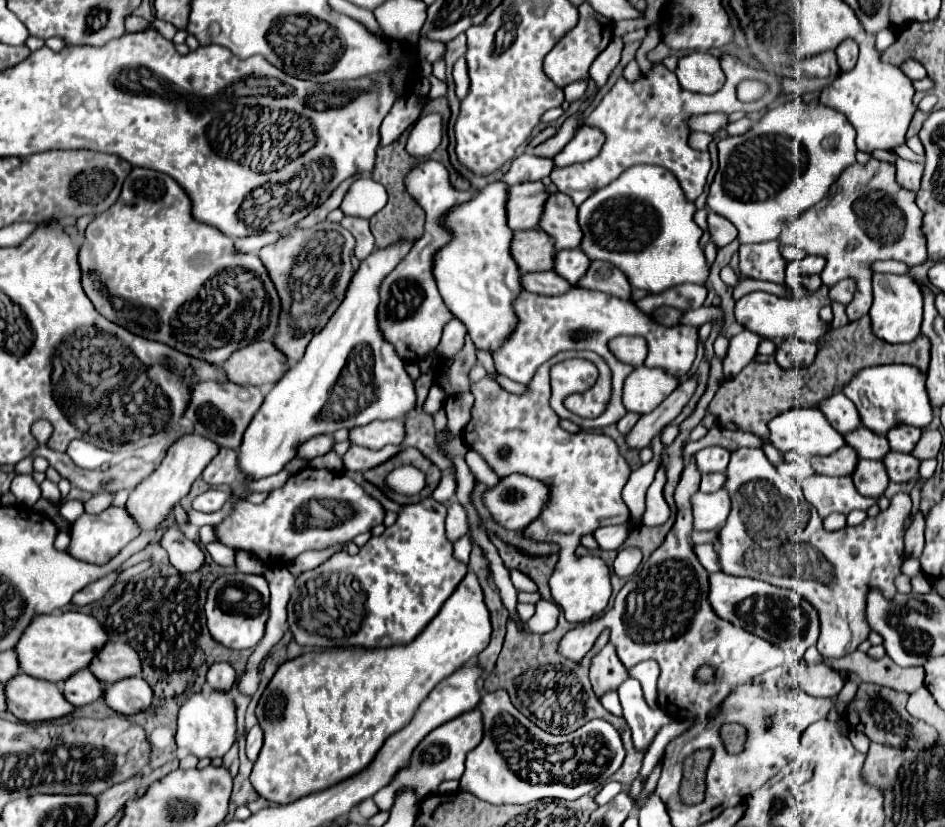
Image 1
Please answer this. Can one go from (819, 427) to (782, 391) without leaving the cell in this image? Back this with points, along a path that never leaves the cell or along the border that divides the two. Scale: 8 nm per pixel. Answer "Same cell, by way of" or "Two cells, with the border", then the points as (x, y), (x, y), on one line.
Two cells, with the border (767, 440), (770, 434), (769, 422), (775, 416), (795, 406), (819, 407)

